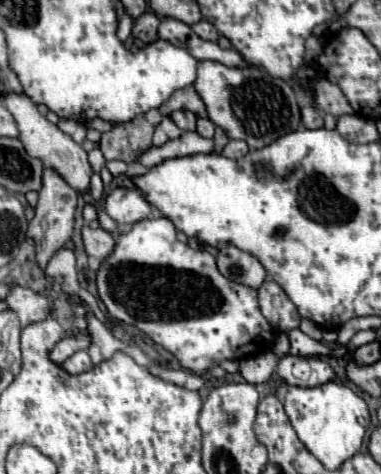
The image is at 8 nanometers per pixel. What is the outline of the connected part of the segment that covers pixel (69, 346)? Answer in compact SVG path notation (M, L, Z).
M63 337L51 351L51 359L61 365L65 359L69 359L75 351L81 349L89 349L91 345L91 337Z

